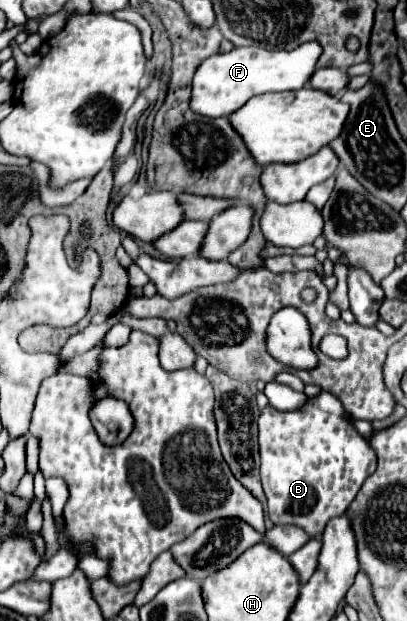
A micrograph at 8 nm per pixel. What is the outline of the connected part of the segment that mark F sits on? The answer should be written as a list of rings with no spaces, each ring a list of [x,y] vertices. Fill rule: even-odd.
[[[307,42],[301,44],[299,48],[285,52],[285,50],[265,50],[265,48],[233,48],[227,54],[215,54],[209,56],[207,60],[203,60],[203,64],[197,68],[195,76],[193,76],[193,84],[191,84],[191,110],[195,114],[201,116],[211,116],[211,118],[219,118],[219,116],[229,116],[231,112],[235,112],[237,108],[241,108],[251,96],[257,94],[265,94],[265,92],[283,92],[283,90],[299,90],[303,88],[311,74],[315,72],[315,64],[317,58],[321,54],[321,46],[317,42]]]

